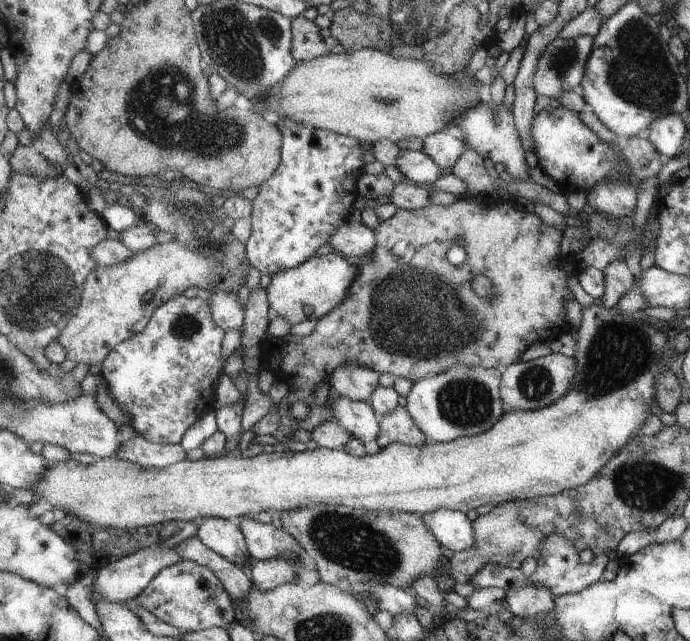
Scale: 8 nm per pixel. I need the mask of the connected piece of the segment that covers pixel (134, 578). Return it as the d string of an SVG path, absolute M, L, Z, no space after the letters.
M145 546L138 549L131 555L125 555L116 562L108 565L99 566L93 573L92 579L92 601L94 594L102 596L108 602L124 603L130 599L136 599L138 594L144 592L146 585L153 580L157 574L166 567L182 561L181 554L178 554L176 548L166 548L166 546Z

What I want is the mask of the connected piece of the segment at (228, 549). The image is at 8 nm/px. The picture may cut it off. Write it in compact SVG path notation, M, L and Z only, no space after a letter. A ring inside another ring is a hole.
M206 516L198 519L197 537L202 540L204 546L224 556L236 566L249 568L254 561L244 535L235 520L218 518L218 516Z

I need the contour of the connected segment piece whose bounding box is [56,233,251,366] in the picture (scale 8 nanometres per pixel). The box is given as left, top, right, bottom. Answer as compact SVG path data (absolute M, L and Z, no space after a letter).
M230 233L222 254L218 254L216 258L208 258L206 253L194 252L179 240L173 240L135 253L122 264L97 266L86 277L74 317L56 338L56 342L64 348L66 358L77 364L94 366L98 362L104 362L117 345L141 333L158 308L171 298L182 295L187 288L196 286L202 293L212 286L218 290L238 292L251 266L244 246Z

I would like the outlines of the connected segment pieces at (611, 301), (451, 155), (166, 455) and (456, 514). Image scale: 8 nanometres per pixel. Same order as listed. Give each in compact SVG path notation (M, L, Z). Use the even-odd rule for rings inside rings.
M614 260L603 270L605 278L605 291L601 298L602 306L606 310L616 308L618 301L626 295L634 284L635 277L630 272L626 262Z
M438 131L436 134L428 134L423 140L421 149L424 154L430 155L434 162L443 170L450 172L460 155L467 149L459 136L451 131Z
M140 436L125 440L114 457L143 467L164 468L186 459L186 450L178 444L156 444Z
M438 508L421 515L437 541L451 553L464 552L474 544L474 529L466 513L460 510Z

